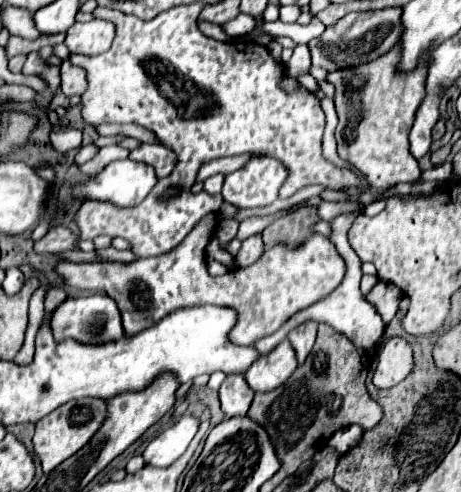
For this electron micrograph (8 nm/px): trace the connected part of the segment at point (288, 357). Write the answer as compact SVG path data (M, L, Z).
M288 340L280 342L272 352L258 358L246 374L246 382L254 392L270 392L282 386L296 368L296 354Z

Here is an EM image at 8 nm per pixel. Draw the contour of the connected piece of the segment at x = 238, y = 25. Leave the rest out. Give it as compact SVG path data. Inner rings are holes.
M240 14L240 16L234 18L232 22L224 24L224 30L226 30L232 38L240 38L240 36L244 36L244 34L250 34L250 32L254 30L254 26L256 26L256 22L254 22L252 16Z

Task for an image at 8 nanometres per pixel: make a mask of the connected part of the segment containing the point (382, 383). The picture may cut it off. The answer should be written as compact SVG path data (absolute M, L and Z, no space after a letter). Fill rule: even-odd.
M390 338L376 352L372 384L380 390L402 382L414 368L410 344L404 338Z

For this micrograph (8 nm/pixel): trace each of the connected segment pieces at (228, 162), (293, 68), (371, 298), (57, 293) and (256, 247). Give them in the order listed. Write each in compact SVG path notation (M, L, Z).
M236 156L236 158L218 158L218 160L211 160L208 164L202 166L202 170L198 172L195 183L203 182L208 178L208 176L212 176L212 174L224 174L224 176L226 176L226 174L230 174L230 172L242 168L248 160L250 160L248 156Z
M298 44L296 48L294 48L294 54L292 54L292 58L290 58L290 62L286 64L286 74L288 76L298 76L298 74L306 74L308 72L308 68L310 68L310 52L308 52L308 46L306 44Z
M378 280L374 284L374 288L366 296L366 300L376 306L378 314L382 316L384 322L390 322L392 320L392 316L398 310L400 298L402 298L402 292L394 284L388 284L388 282L382 282L382 280Z
M52 288L46 296L46 310L54 310L58 304L62 304L68 298L68 292L64 288Z
M256 234L256 236L242 242L242 248L240 248L240 252L236 254L236 260L234 260L234 268L250 266L256 260L260 260L262 254L264 254L264 242L262 242L261 234Z

